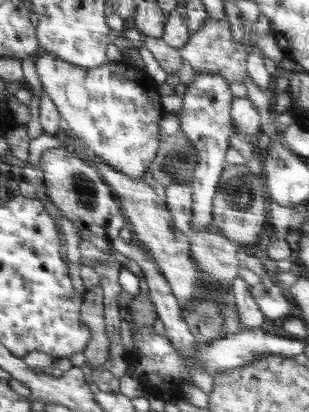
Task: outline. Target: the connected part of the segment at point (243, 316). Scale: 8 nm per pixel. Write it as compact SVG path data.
M237 276L230 292L234 296L234 304L239 309L241 329L259 328L267 318L260 311L259 305L250 293L250 286Z

